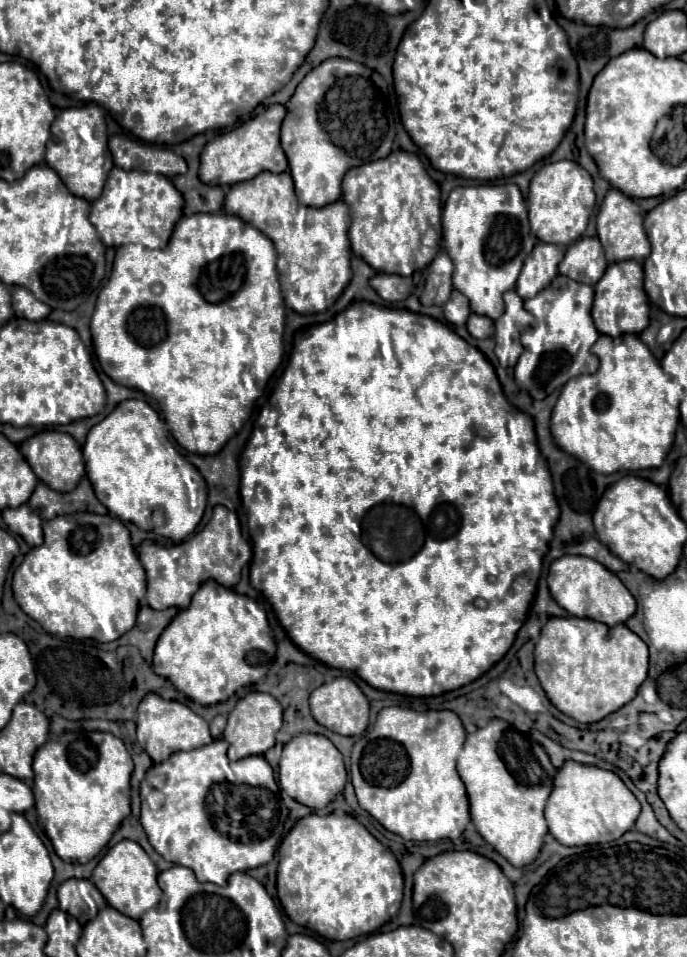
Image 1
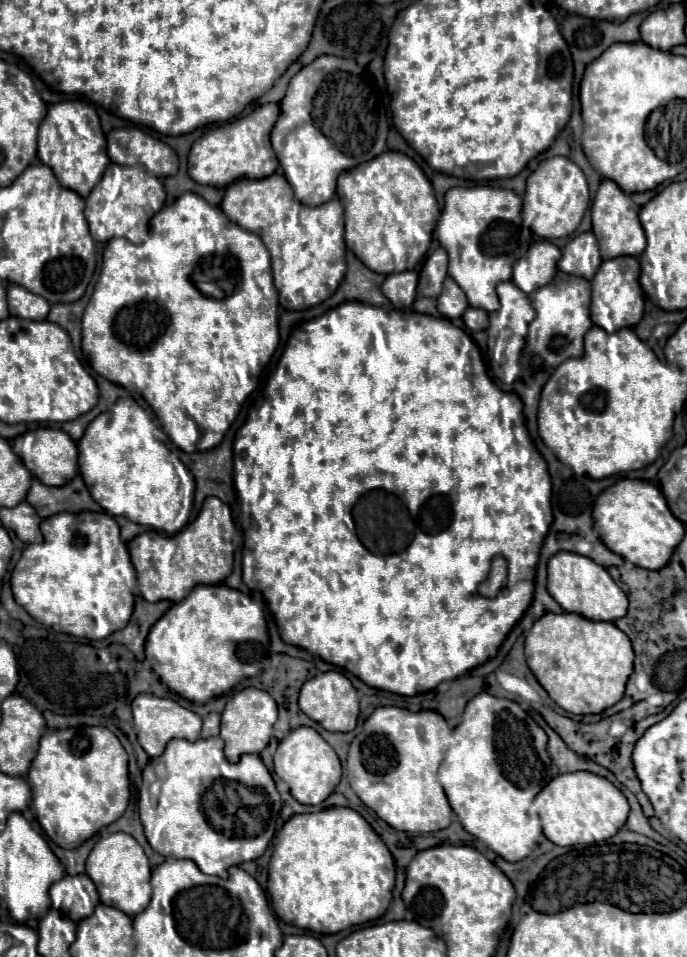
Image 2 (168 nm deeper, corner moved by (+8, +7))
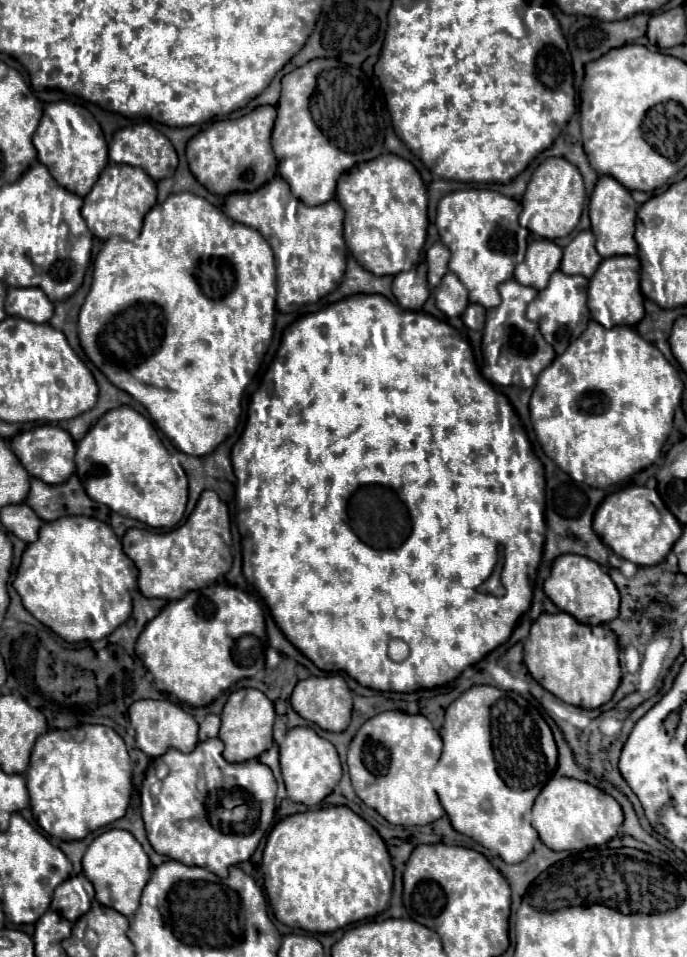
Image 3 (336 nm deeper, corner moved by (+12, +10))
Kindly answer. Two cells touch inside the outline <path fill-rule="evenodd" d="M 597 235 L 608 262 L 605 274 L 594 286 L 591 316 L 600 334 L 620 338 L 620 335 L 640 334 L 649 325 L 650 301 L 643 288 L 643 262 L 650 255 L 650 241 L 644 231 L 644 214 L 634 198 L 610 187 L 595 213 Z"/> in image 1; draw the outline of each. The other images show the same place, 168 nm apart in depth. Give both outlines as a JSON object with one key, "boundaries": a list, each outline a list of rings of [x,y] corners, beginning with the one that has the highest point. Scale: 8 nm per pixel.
{"boundaries":[[[[610,187],[605,194],[603,203],[595,213],[597,224],[597,235],[604,249],[605,257],[610,263],[633,259],[643,264],[646,257],[650,255],[650,241],[644,231],[644,214],[639,205],[635,204],[634,198],[621,193],[618,189]]],[[[633,259],[608,264],[605,274],[594,286],[591,316],[600,334],[620,338],[620,335],[640,334],[649,325],[650,301],[645,289],[643,266]]]]}

